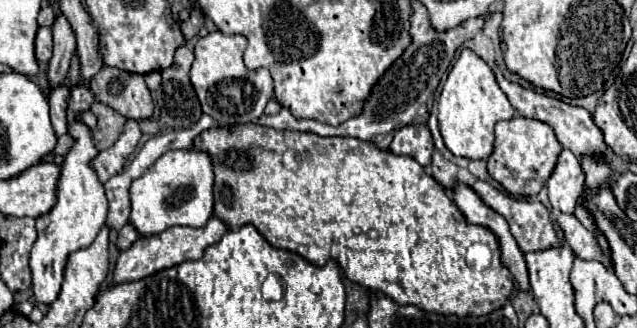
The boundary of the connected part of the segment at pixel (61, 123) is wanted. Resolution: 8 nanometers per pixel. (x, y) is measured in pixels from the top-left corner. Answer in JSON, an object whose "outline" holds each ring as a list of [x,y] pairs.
{"outline":[[[67,83],[55,87],[49,95],[49,105],[51,105],[51,123],[57,135],[67,133],[67,107],[69,107],[69,97],[71,97],[71,87]]]}

